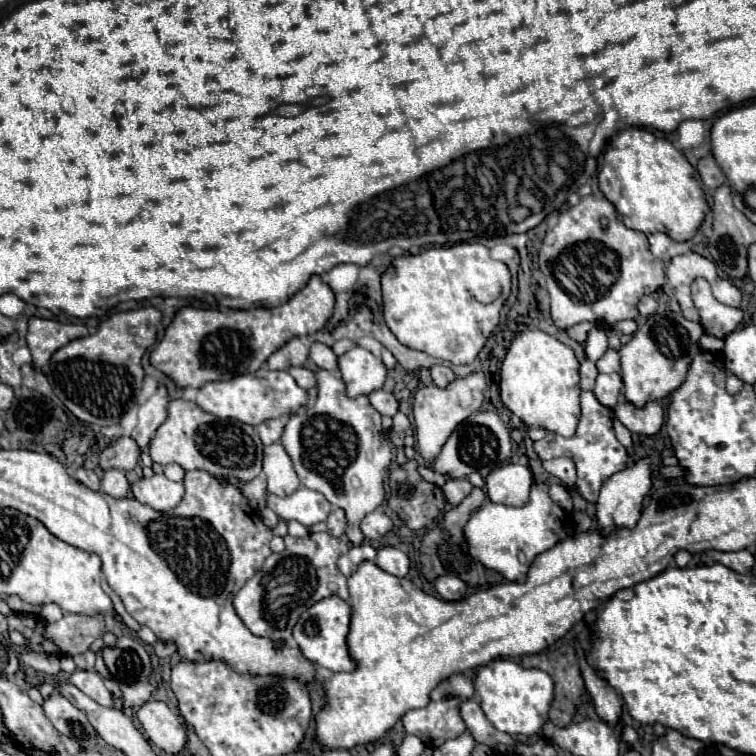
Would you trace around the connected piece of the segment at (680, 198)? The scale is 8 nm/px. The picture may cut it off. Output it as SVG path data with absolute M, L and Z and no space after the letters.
M626 127L620 133L616 133L616 137L612 137L608 151L604 153L602 169L598 173L598 183L604 197L620 213L624 225L644 235L666 233L672 241L678 241L678 243L690 241L700 229L700 225L704 223L704 217L708 211L704 191L700 189L696 181L696 171L688 163L688 159L670 141L666 141L664 137L656 137L654 133L640 127Z

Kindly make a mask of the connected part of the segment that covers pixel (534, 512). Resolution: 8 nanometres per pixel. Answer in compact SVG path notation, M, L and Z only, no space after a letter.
M534 483L530 489L530 499L522 507L508 507L490 501L484 503L476 513L472 513L464 527L464 537L473 559L514 583L526 581L528 569L536 555L552 549L558 541L570 537L572 533L574 525L570 513L552 503L546 483Z

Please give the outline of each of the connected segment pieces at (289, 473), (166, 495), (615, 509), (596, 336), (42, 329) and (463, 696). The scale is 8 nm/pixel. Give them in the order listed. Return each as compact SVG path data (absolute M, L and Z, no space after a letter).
M272 443L264 447L264 471L262 473L266 475L268 491L278 497L292 495L300 487L296 471L292 469L292 461L288 461L288 455L284 453L284 447L280 443Z
M154 475L150 479L138 479L132 485L132 493L140 503L150 505L160 513L166 513L182 501L184 485L170 481L166 475Z
M644 457L644 459L638 459L634 465L630 465L628 469L620 471L620 473L614 473L606 483L604 487L600 489L600 497L598 497L598 503L596 503L596 519L598 519L598 531L602 535L610 535L612 531L616 529L632 529L638 519L640 519L640 509L642 509L642 499L646 497L648 489L652 485L652 473L650 473L650 459Z
M592 327L588 333L588 339L584 344L586 356L589 360L596 362L608 350L608 338L606 333L598 327Z
M32 317L28 321L26 341L28 341L28 349L32 351L34 367L38 369L44 367L58 347L64 347L68 341L86 335L88 329L82 323L63 323L54 319Z
M454 673L450 675L448 679L444 679L432 693L430 693L430 703L422 709L410 709L404 717L402 717L402 723L404 723L404 729L406 733L410 735L416 735L424 741L424 745L428 747L440 747L446 739L452 739L452 737L458 737L460 733L466 731L466 725L460 717L460 705L468 699L474 697L474 683L468 675L462 675L462 673Z

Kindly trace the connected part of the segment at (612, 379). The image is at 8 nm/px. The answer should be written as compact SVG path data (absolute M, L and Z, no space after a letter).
M610 373L610 375L598 375L596 377L596 385L594 385L594 395L596 399L606 405L606 407L614 407L618 403L618 397L622 393L622 379L618 373Z

